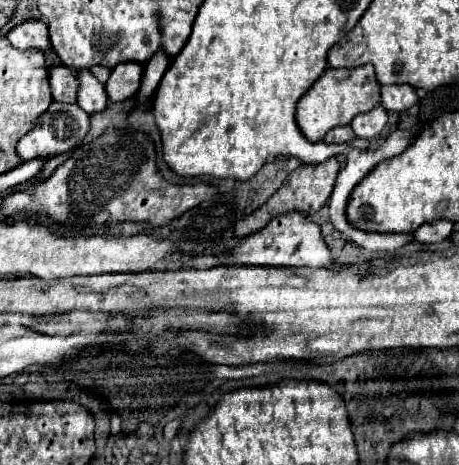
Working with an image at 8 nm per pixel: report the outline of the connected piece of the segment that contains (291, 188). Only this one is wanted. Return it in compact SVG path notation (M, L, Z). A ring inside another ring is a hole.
M330 158L330 160L322 162L322 164L304 164L304 166L296 168L296 170L292 170L292 172L288 174L288 180L284 182L284 186L282 186L264 206L260 206L260 208L254 210L250 216L246 216L246 218L242 218L240 222L236 222L236 226L234 226L236 236L242 238L242 236L250 236L250 234L262 230L272 218L280 216L282 212L294 212L294 210L304 212L304 214L314 214L314 212L318 212L318 210L328 202L328 198L330 198L330 194L332 194L332 188L334 188L338 170L340 170L340 164L338 164L336 158Z

